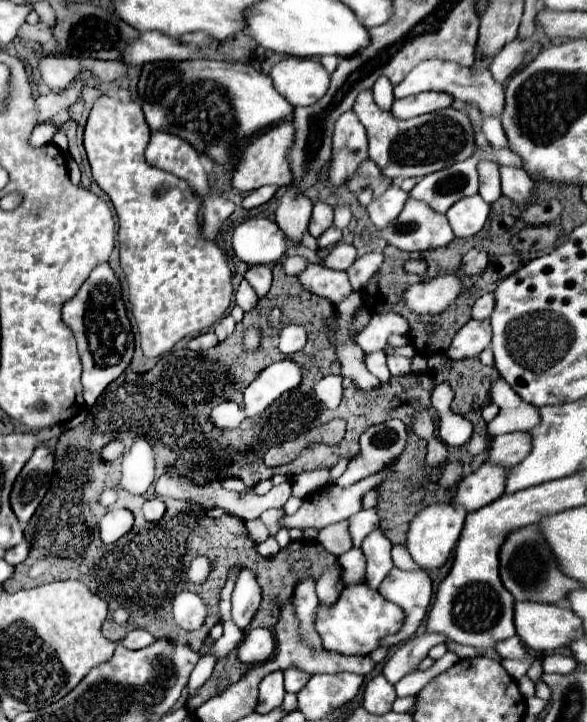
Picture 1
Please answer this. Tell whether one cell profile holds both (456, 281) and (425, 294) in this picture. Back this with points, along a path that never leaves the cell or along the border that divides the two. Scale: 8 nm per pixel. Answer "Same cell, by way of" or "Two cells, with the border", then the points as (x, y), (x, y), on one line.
Same cell, by way of (440, 283)

